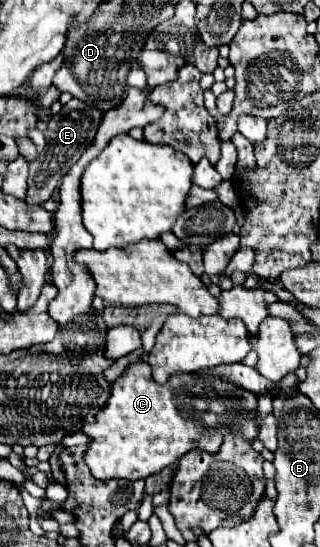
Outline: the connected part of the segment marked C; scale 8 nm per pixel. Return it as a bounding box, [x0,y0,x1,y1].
[81,361,259,481]

